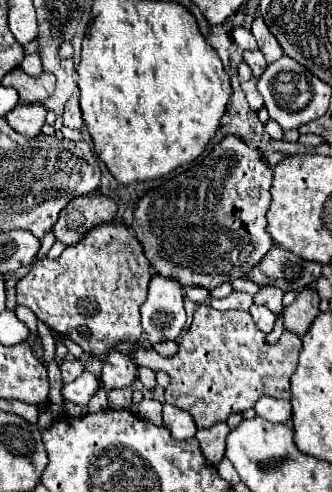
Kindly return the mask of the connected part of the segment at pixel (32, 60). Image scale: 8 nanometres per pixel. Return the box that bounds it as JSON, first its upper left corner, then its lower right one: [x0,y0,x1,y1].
[20,55,42,75]

